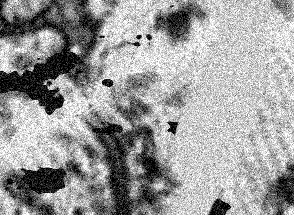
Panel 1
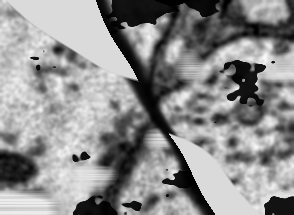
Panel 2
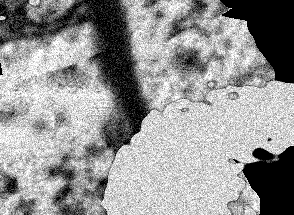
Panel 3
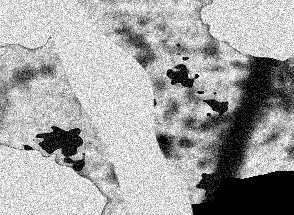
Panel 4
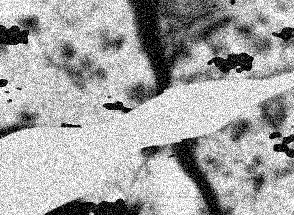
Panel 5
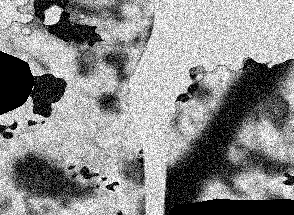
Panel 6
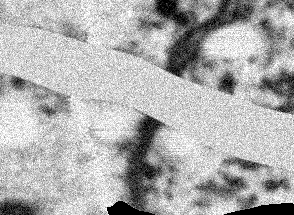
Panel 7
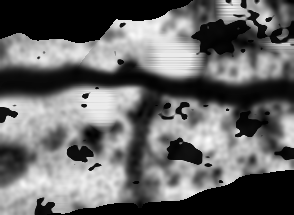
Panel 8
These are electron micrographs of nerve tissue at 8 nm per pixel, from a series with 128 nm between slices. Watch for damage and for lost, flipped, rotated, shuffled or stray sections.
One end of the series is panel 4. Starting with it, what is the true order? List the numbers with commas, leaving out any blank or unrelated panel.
4, 8, 7, 6, 1, 3, 5, 2

